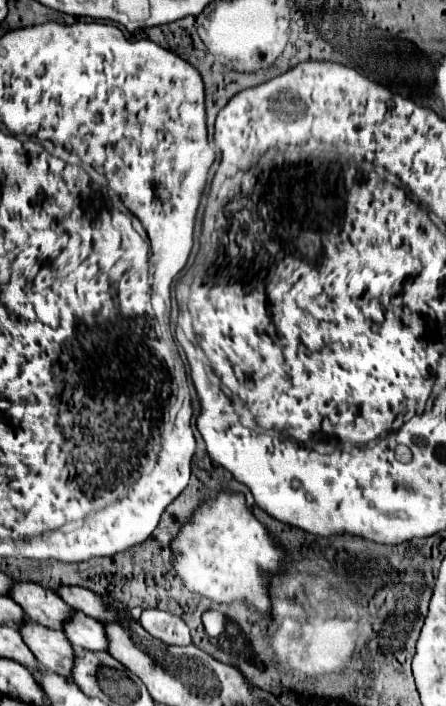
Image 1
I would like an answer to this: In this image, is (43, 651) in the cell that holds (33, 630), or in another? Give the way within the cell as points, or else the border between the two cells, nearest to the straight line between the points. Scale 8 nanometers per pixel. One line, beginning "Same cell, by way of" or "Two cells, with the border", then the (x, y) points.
Same cell, by way of (38, 640)

